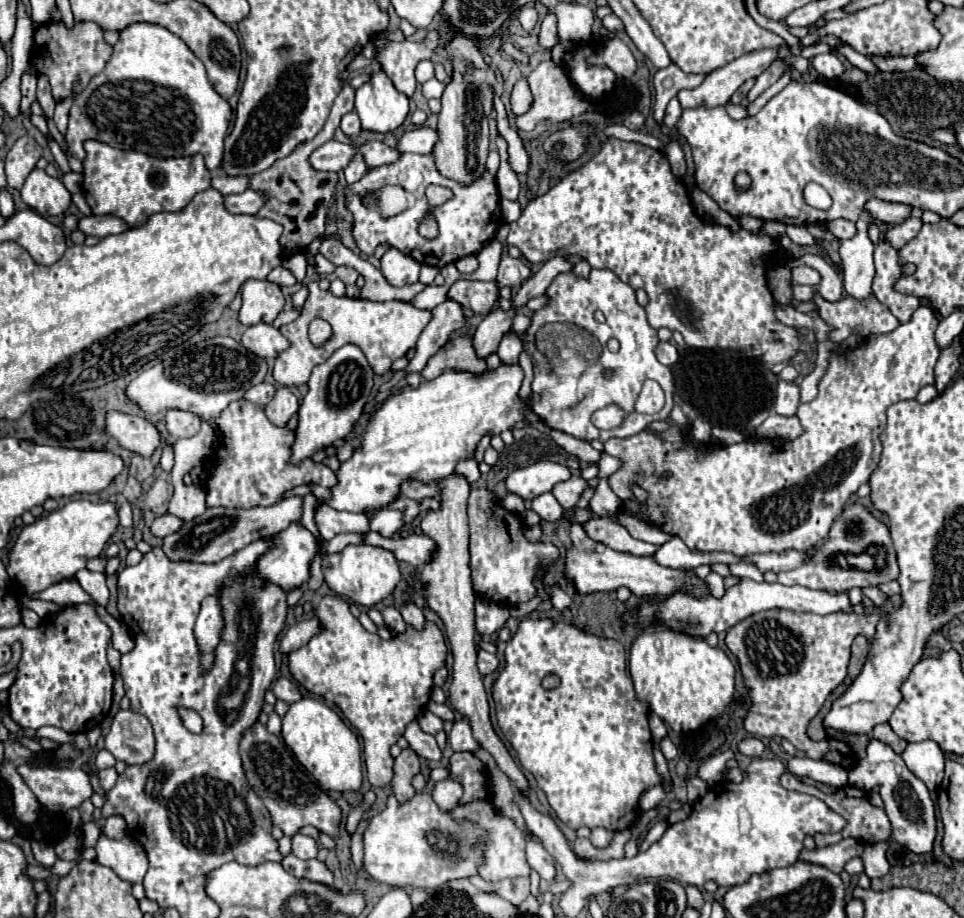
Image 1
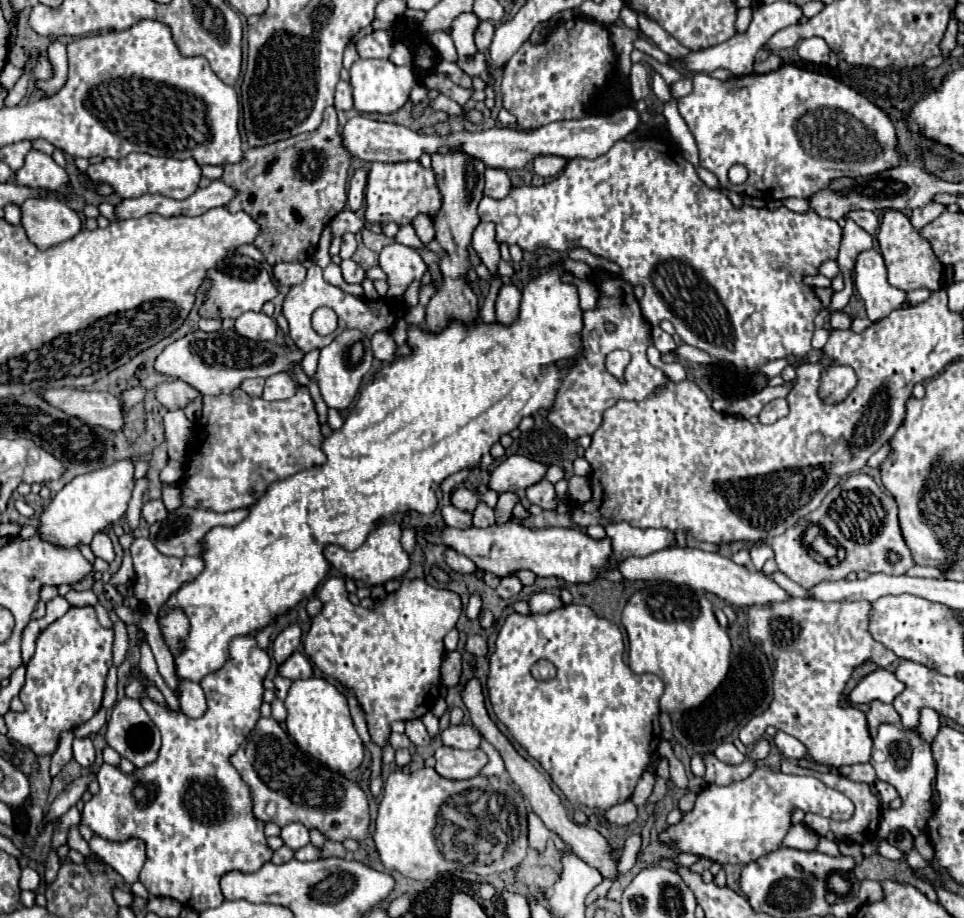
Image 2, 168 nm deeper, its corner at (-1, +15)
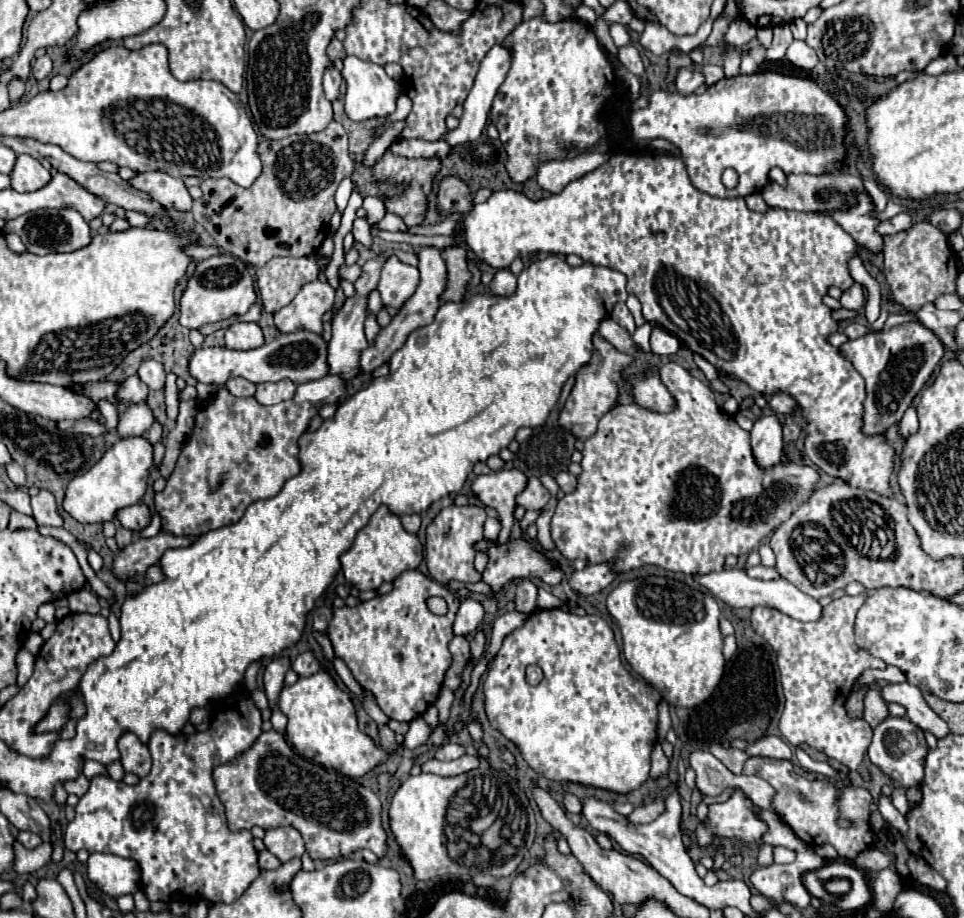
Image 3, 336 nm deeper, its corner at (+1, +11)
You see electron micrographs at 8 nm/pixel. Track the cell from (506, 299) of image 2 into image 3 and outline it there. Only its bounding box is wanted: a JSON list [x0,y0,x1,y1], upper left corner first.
[490,269,516,295]

